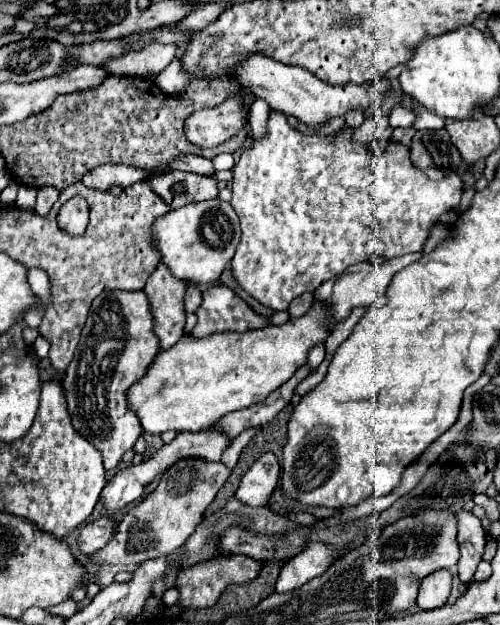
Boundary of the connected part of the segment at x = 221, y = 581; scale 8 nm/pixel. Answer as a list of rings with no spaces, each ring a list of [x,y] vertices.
[[[220,555],[220,557],[214,557],[212,561],[194,565],[192,569],[186,569],[184,573],[180,573],[180,577],[176,577],[176,581],[174,581],[174,587],[178,587],[178,591],[180,591],[178,605],[192,607],[192,609],[210,607],[218,601],[220,593],[230,583],[250,581],[252,577],[258,575],[258,571],[260,571],[260,561],[254,561],[252,557],[246,557],[246,555]]]

